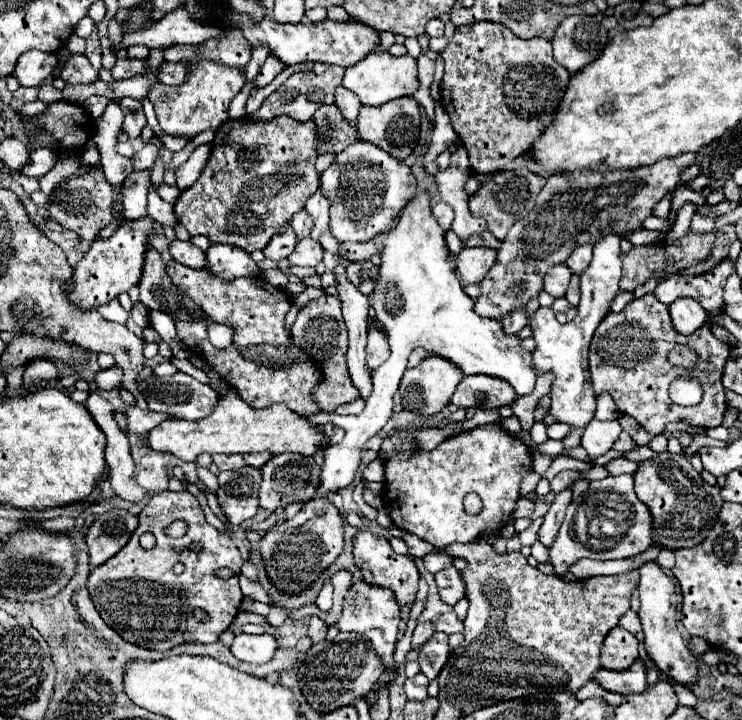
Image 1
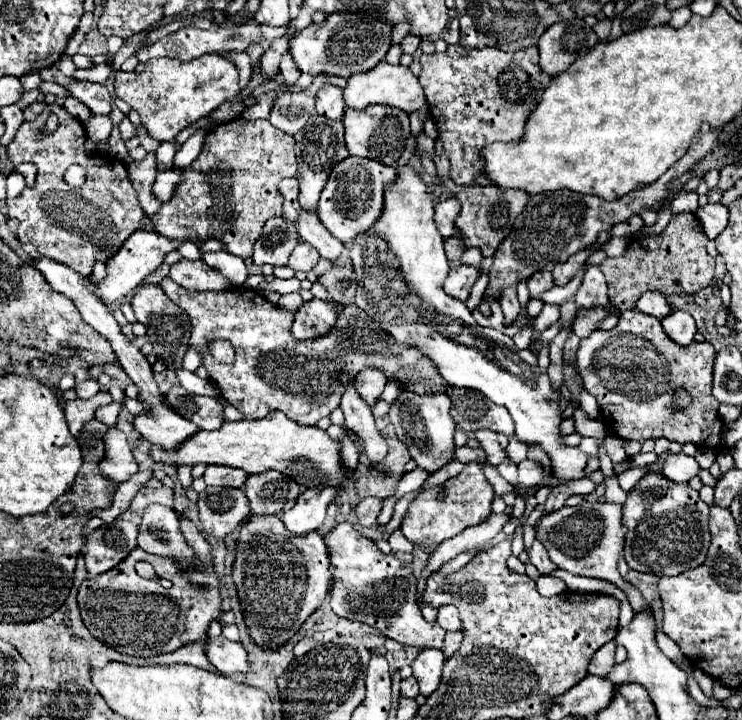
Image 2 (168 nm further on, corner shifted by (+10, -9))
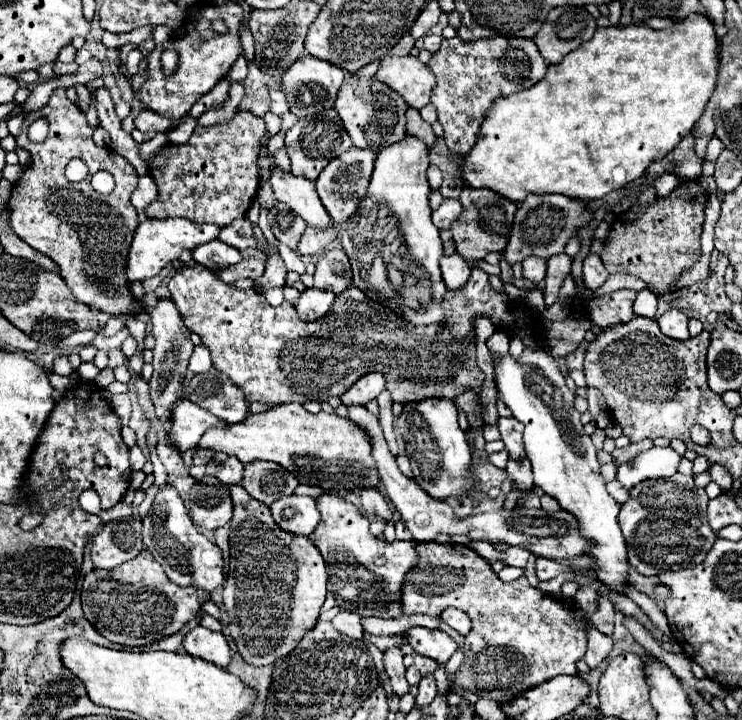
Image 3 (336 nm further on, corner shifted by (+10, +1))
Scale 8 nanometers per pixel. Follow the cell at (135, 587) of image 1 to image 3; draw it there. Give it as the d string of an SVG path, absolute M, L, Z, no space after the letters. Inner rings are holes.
M150 551L140 553L140 557L120 565L120 569L90 571L82 587L84 617L108 641L126 647L150 645L178 633L188 621L196 617L200 605L208 599L210 595L202 589L172 585Z

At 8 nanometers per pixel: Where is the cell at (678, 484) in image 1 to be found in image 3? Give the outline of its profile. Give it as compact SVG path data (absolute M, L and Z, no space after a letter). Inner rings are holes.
M676 473L670 479L648 479L634 487L618 515L632 569L652 577L664 571L680 571L700 565L716 539L706 521L708 501L706 491L696 487L690 475L682 473Z

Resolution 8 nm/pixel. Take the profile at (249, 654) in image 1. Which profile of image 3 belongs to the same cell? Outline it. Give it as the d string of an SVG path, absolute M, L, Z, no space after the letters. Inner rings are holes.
M202 625L190 629L182 641L186 653L192 657L200 657L218 667L226 667L230 661L230 645L222 633L210 631Z

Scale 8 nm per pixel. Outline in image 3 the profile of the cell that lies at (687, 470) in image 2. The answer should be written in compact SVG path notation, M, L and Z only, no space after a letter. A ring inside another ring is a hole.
M652 447L630 463L618 467L618 481L624 489L632 489L646 479L668 479L676 473L680 455L672 447Z

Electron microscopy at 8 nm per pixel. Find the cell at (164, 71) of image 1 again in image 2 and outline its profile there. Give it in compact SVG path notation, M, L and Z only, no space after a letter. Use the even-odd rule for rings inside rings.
M102 63L102 65L96 65L96 67L90 67L90 69L78 69L74 73L76 79L80 81L94 81L94 83L106 83L110 75L114 75L116 71L112 69L110 63Z

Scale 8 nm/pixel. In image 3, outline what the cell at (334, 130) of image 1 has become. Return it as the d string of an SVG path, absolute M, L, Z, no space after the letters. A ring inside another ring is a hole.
M326 109L312 117L302 117L298 123L286 133L286 147L292 161L292 171L308 177L310 181L316 181L320 171L338 155L348 151L352 147L352 139L346 133L346 129L340 125L340 117L334 109Z

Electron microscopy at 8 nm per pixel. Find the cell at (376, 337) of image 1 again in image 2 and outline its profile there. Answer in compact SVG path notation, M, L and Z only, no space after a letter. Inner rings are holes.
M366 367L356 375L356 389L360 391L360 395L364 395L364 401L370 407L380 399L384 385L386 385L386 377L378 367Z

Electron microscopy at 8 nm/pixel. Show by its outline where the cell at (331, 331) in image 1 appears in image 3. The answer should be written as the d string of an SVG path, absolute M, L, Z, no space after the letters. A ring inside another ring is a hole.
M306 289L298 303L296 303L296 311L298 311L298 317L302 321L316 321L320 317L324 317L324 313L330 309L332 301L334 301L334 293L328 293L328 291L320 291L320 289Z

